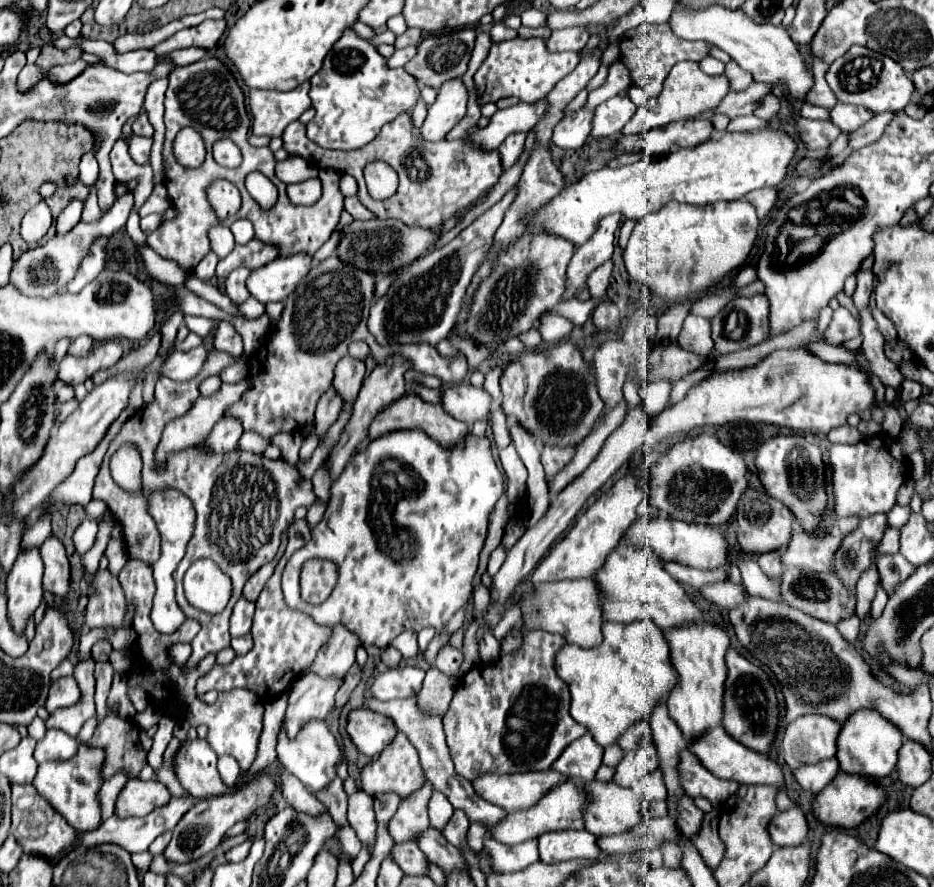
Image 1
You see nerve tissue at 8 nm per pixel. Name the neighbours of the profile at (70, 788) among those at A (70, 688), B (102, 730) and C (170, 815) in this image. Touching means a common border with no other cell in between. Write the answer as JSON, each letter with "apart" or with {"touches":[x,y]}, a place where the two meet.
{"A":"apart","B":{"touches":[104,757]},"C":{"touches":[90,829]}}

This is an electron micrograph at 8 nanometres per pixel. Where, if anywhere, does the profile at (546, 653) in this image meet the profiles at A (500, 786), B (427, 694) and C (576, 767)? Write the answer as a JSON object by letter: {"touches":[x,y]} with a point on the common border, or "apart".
{"A":{"touches":[511,774]},"B":{"touches":[451,699]},"C":{"touches":[567,747]}}

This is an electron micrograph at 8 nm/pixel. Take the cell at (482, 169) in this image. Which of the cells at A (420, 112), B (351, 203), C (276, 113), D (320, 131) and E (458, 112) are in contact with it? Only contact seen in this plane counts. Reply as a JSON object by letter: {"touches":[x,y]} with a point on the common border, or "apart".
{"A":{"touches":[412,122]},"B":{"touches":[366,206]},"C":{"touches":[287,125]},"D":{"touches":[354,148]},"E":{"touches":[429,142]}}

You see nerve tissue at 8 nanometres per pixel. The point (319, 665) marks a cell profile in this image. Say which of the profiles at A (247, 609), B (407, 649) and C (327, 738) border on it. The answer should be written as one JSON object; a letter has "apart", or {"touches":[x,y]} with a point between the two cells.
{"A":"apart","B":"apart","C":"apart"}

